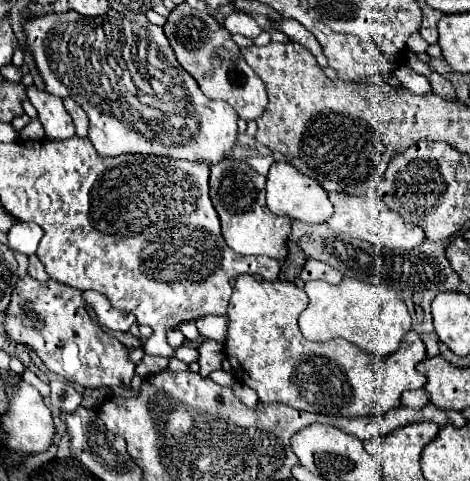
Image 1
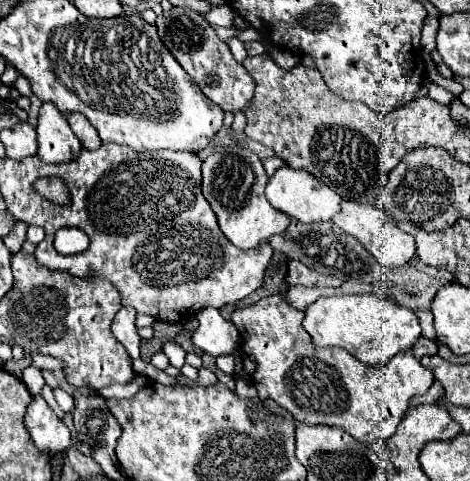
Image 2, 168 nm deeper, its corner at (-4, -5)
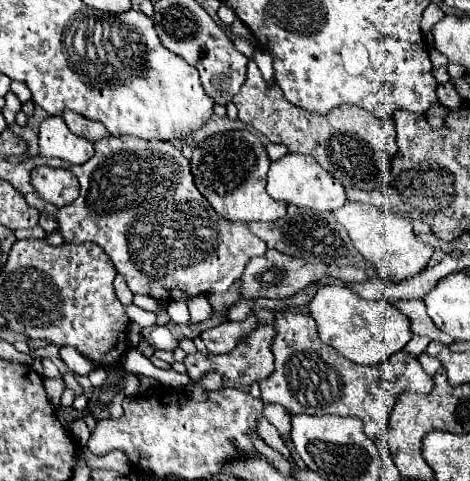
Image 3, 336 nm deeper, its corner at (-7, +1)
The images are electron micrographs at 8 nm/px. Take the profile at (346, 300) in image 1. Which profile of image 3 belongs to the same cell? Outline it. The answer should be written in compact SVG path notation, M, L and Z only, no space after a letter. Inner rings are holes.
M323 286L309 304L309 312L319 326L321 342L333 346L339 354L365 366L379 364L399 352L413 336L411 320L385 300L365 300L351 288Z

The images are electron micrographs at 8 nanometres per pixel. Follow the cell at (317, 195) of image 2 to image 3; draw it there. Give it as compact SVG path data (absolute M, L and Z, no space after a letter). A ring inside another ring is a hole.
M285 154L281 160L271 162L267 174L267 194L285 204L319 210L319 212L337 210L347 202L345 188L327 170L323 170L313 160L313 156L305 156L305 154Z

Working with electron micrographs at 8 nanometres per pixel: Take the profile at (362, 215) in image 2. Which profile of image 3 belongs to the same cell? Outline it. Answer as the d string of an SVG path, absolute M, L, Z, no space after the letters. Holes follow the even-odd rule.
M347 202L343 208L335 210L333 216L339 220L339 224L345 226L347 234L351 236L355 248L359 248L363 258L373 262L377 266L377 270L385 276L395 276L397 280L411 278L427 266L427 262L433 254L433 248L423 244L415 236L413 226L403 216L383 212L375 206L367 206L367 204L359 204L359 202Z

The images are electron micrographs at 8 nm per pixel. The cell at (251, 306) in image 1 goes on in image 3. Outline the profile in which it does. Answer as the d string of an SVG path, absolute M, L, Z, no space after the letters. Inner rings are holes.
M301 308L275 312L275 338L271 352L275 356L275 370L259 382L261 400L265 404L281 404L289 414L339 414L355 416L363 422L363 432L369 438L385 434L395 400L401 392L427 394L433 390L433 378L421 368L419 360L405 350L395 352L377 366L361 366L337 354L333 346L319 340L315 320Z

